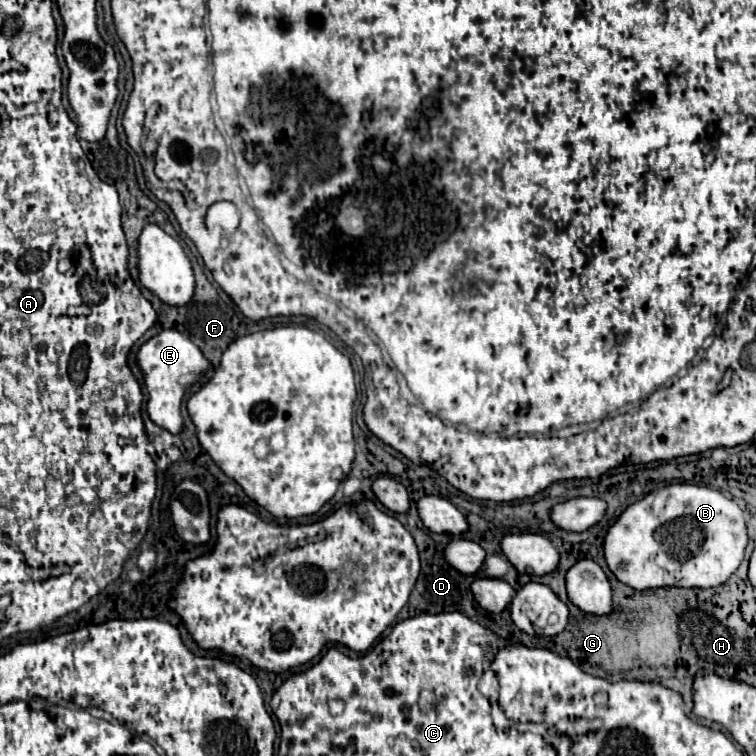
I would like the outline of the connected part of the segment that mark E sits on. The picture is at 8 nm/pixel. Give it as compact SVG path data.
M160 331L158 335L154 335L150 341L146 341L140 351L138 351L138 365L144 373L144 381L146 381L146 389L150 393L148 399L148 415L150 419L178 435L184 427L184 419L182 419L182 399L184 393L200 379L200 375L210 367L210 361L204 357L204 353L198 349L198 345L194 345L188 337L184 337L178 331Z

